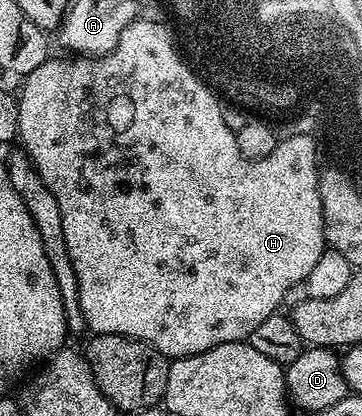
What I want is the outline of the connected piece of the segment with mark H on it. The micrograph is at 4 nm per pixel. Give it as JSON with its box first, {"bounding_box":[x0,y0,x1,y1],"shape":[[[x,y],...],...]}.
{"bounding_box":[17,17,328,359],"shape":[[[139,17],[134,22],[129,23],[124,29],[124,33],[120,33],[120,41],[106,55],[97,57],[66,57],[70,59],[54,59],[48,57],[40,65],[36,65],[36,69],[32,69],[32,73],[28,73],[22,80],[22,95],[17,96],[18,108],[20,109],[20,129],[18,130],[18,139],[20,140],[21,150],[25,151],[30,162],[33,163],[38,176],[44,181],[44,185],[48,185],[48,189],[52,193],[52,197],[56,197],[56,205],[60,205],[60,221],[64,221],[64,241],[68,245],[68,257],[72,257],[72,269],[76,269],[76,285],[80,293],[80,309],[84,313],[84,321],[87,328],[94,335],[123,335],[129,339],[139,339],[142,343],[147,343],[150,347],[155,347],[161,355],[165,355],[167,359],[183,359],[189,355],[196,353],[204,353],[208,349],[216,349],[216,345],[224,345],[225,343],[241,343],[249,340],[252,329],[256,329],[256,325],[260,325],[260,321],[264,321],[264,317],[275,314],[282,307],[284,301],[284,293],[288,293],[288,289],[292,289],[292,285],[304,283],[308,277],[308,273],[312,273],[316,261],[320,261],[320,257],[328,248],[326,246],[326,234],[324,233],[324,213],[320,205],[320,185],[318,177],[320,174],[320,166],[318,167],[318,147],[315,136],[310,135],[290,135],[279,138],[276,149],[272,149],[272,153],[268,153],[268,157],[263,159],[246,159],[240,153],[240,145],[236,145],[236,134],[228,129],[228,125],[224,125],[224,117],[222,116],[223,104],[218,103],[219,96],[202,79],[198,77],[190,63],[184,58],[179,44],[176,42],[175,36],[166,27],[161,27],[158,23],[153,23],[150,19]]]}

